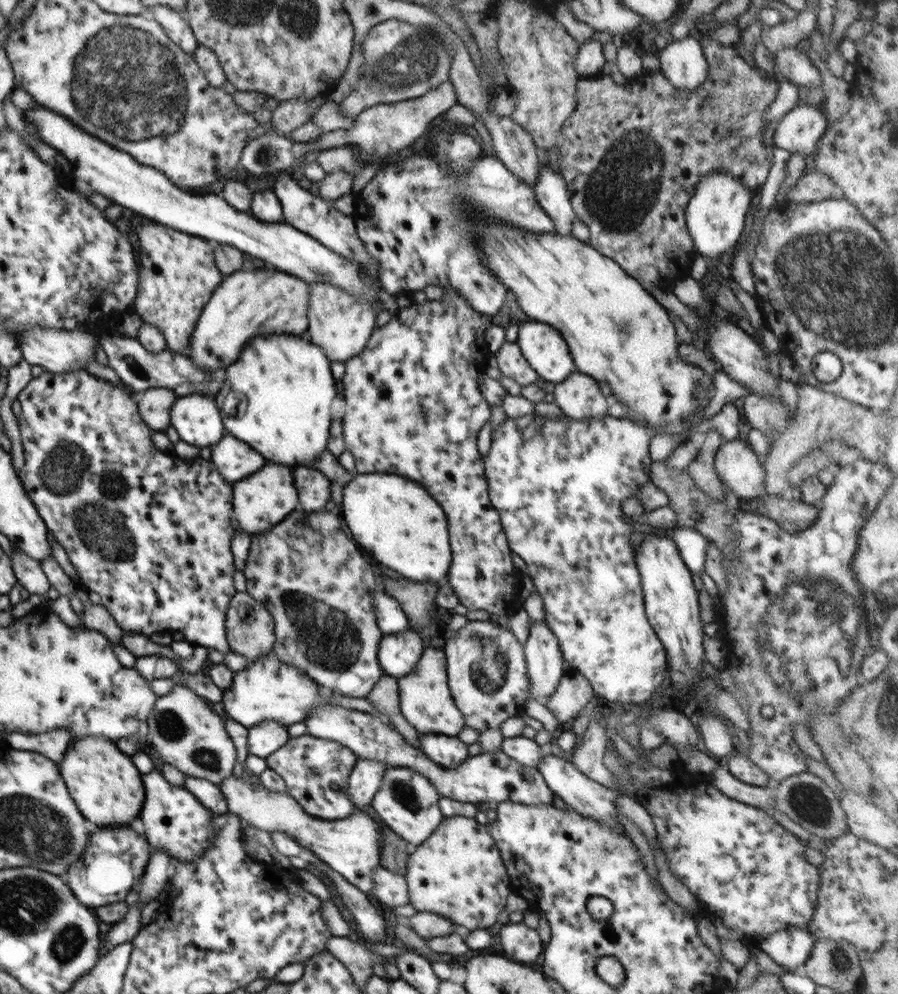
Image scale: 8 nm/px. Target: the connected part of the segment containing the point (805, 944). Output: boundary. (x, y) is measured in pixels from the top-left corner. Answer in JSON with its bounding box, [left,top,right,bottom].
[761,926,817,973]

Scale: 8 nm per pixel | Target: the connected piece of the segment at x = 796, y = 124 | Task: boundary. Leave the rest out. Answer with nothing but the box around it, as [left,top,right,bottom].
[773,105,829,157]

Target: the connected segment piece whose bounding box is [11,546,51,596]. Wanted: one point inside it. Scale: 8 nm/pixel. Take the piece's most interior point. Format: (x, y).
(30, 575)

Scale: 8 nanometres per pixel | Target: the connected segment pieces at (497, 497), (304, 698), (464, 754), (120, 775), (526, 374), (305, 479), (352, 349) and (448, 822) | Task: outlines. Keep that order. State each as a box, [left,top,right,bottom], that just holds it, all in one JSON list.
[[484,412,667,704],[219,652,331,728],[420,734,470,768],[57,737,145,827],[494,341,539,386],[294,466,331,512],[308,282,382,364],[405,816,514,932]]

